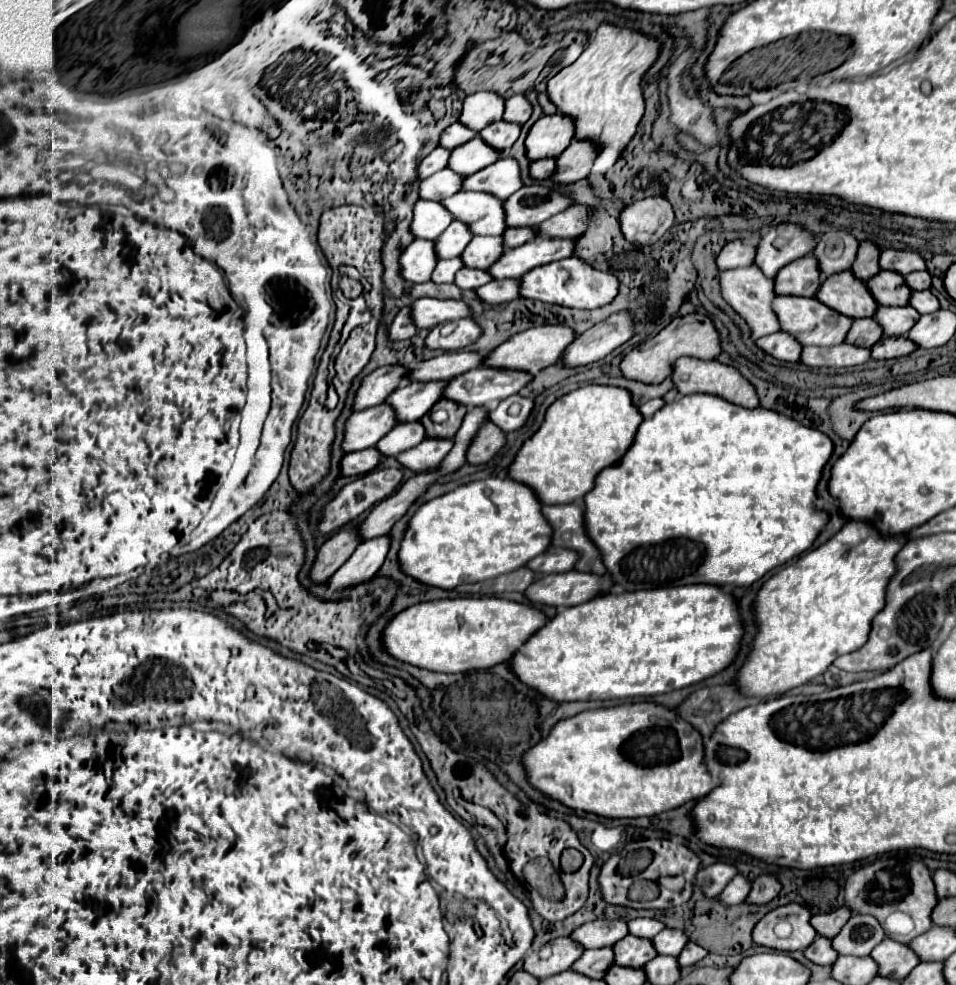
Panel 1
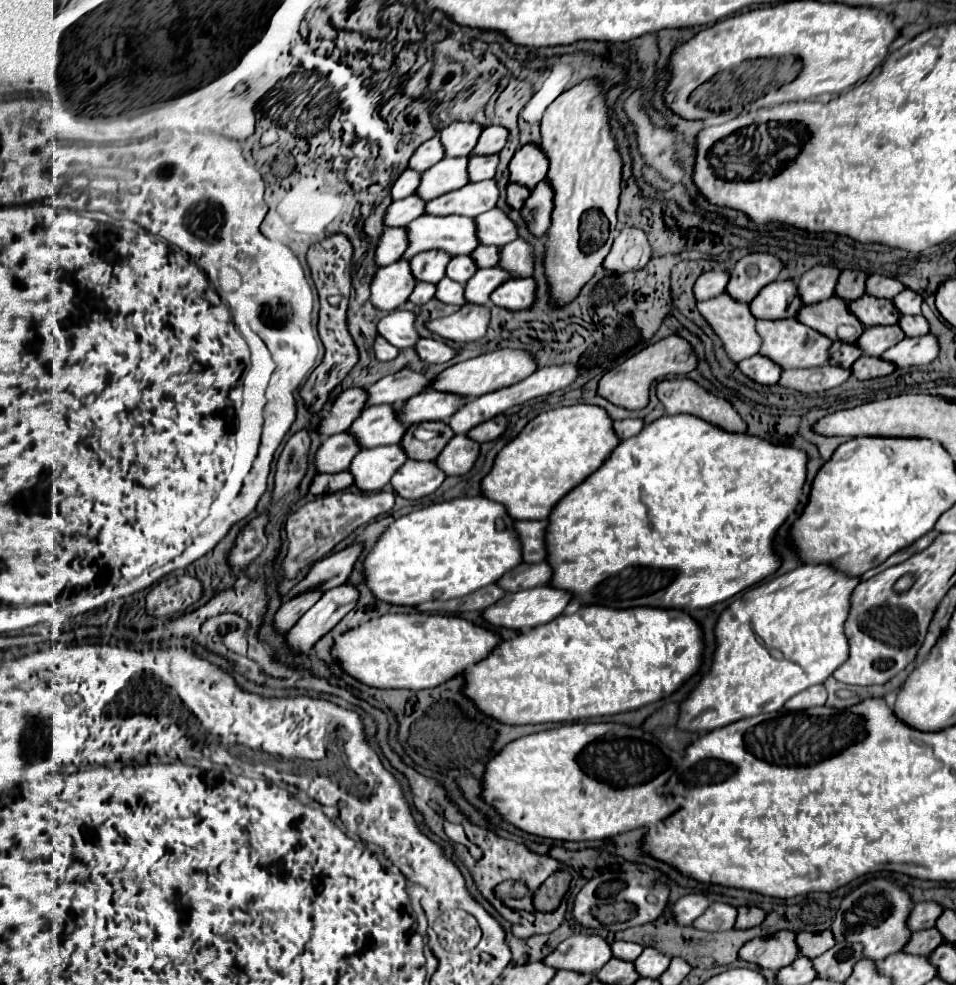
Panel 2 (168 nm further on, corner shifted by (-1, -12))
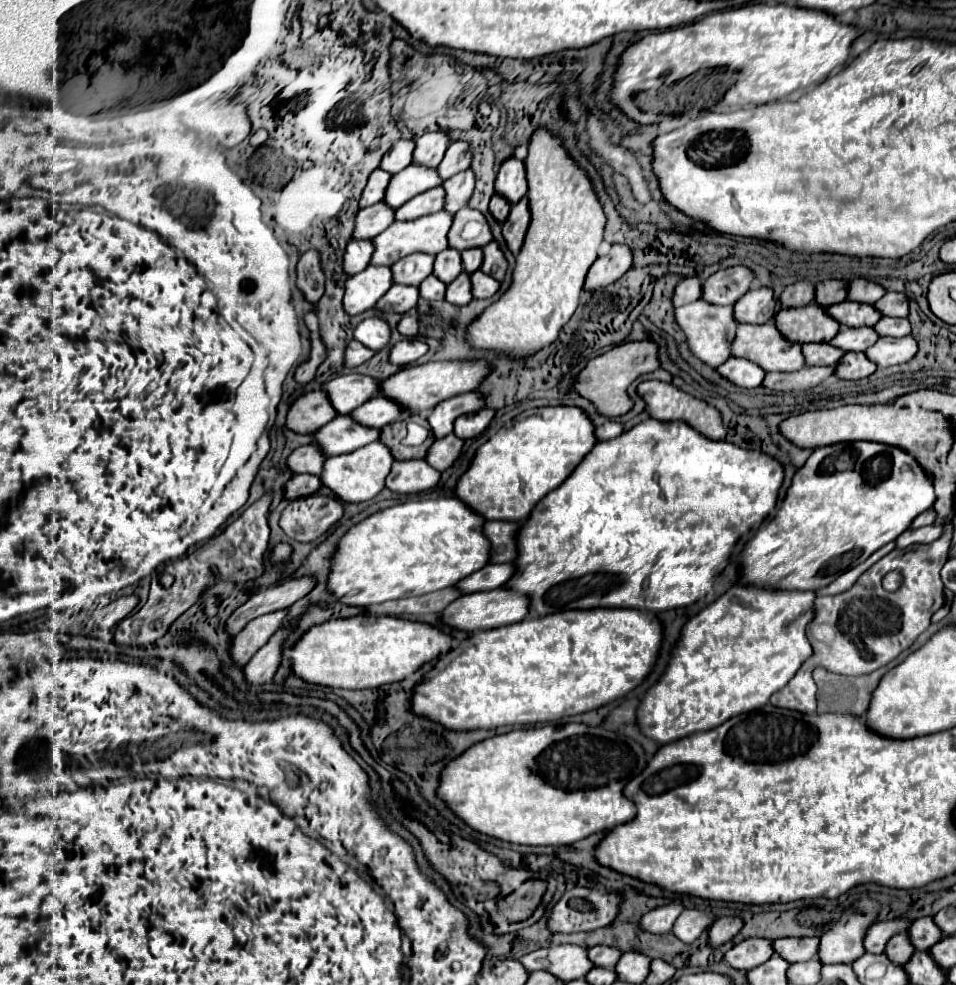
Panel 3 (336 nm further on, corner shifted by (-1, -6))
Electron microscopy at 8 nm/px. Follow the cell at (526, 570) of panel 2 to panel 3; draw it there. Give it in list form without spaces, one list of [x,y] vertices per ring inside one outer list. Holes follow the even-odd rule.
[[[487,564],[483,566],[483,570],[469,574],[467,578],[463,578],[463,582],[459,582],[459,586],[453,586],[453,588],[465,594],[501,588],[513,576],[513,572],[515,572],[513,564]]]

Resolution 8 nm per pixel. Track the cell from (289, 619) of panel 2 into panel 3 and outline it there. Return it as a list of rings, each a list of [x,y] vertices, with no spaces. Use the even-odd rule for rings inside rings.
[[[279,610],[279,612],[271,612],[267,616],[259,616],[233,638],[231,648],[229,648],[229,658],[233,660],[235,668],[243,668],[251,660],[251,656],[261,646],[267,644],[267,640],[279,630],[285,614],[287,614],[285,610]]]

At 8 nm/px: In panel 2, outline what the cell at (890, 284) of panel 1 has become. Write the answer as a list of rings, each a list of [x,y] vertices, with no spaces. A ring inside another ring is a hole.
[[[861,296],[855,302],[849,302],[851,312],[859,316],[859,320],[865,326],[877,326],[877,324],[897,324],[901,314],[895,308],[893,300],[879,300],[877,296]]]

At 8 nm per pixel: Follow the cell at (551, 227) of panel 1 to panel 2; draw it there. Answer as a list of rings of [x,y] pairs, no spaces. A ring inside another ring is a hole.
[[[519,238],[515,240],[515,244],[507,244],[505,248],[501,248],[501,260],[499,266],[503,266],[505,270],[513,272],[519,278],[527,278],[533,276],[533,268],[535,268],[535,254],[533,254],[533,244]]]

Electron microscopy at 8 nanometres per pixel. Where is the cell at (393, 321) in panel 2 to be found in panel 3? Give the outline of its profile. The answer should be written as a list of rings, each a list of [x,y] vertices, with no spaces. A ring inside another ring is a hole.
[[[367,318],[355,328],[353,338],[369,350],[379,350],[379,348],[387,346],[389,334],[391,334],[391,330],[383,318]]]

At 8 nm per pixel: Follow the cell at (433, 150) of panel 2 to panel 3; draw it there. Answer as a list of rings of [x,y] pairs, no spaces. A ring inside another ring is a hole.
[[[399,140],[395,142],[395,146],[391,146],[391,150],[383,156],[383,162],[381,162],[381,170],[389,172],[389,174],[395,174],[403,168],[407,168],[411,164],[411,154],[413,154],[413,140]]]

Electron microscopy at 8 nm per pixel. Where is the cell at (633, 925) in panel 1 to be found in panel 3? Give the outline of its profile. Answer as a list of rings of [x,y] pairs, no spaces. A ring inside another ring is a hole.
[[[593,946],[589,952],[587,952],[587,958],[591,958],[593,966],[599,966],[599,968],[613,968],[615,962],[619,960],[621,952],[617,948],[609,948],[609,946]]]

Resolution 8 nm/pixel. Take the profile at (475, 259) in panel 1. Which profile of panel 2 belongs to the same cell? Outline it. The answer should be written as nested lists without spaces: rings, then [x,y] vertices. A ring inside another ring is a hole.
[[[453,256],[447,266],[447,276],[459,284],[467,284],[471,276],[477,272],[477,262],[471,256]]]

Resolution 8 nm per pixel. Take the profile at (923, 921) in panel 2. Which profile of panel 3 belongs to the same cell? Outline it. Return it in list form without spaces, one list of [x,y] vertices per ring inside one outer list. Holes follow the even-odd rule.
[[[897,918],[897,920],[885,920],[885,922],[877,922],[877,924],[871,924],[865,932],[865,938],[863,938],[863,948],[865,952],[869,954],[881,954],[887,940],[897,934],[897,932],[905,932],[909,928],[909,920],[905,918]]]

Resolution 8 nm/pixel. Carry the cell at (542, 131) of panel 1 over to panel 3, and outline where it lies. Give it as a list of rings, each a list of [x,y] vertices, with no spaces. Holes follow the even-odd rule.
[[[509,158],[501,164],[497,180],[495,180],[495,192],[507,198],[511,204],[517,204],[527,194],[525,168],[521,160]]]

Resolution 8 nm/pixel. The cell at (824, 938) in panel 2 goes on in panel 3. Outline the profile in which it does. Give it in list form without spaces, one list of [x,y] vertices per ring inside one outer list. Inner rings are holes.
[[[779,938],[773,940],[771,946],[775,954],[785,958],[789,964],[795,964],[795,962],[807,962],[815,958],[819,938]]]

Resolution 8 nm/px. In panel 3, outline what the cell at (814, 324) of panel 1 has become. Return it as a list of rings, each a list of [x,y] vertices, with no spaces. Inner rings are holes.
[[[773,322],[739,324],[731,356],[747,358],[765,372],[795,372],[805,366],[801,344],[787,342]]]

